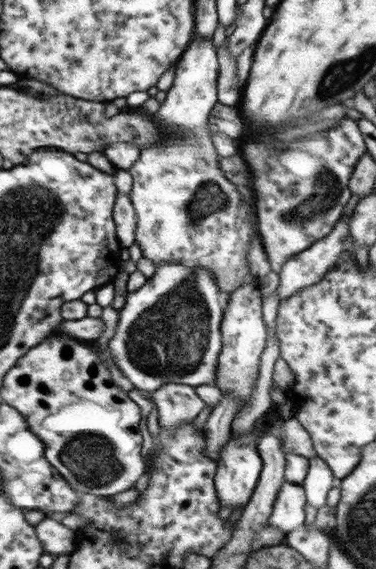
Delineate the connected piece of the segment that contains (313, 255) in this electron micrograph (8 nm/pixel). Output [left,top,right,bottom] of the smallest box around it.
[278,215,351,301]

